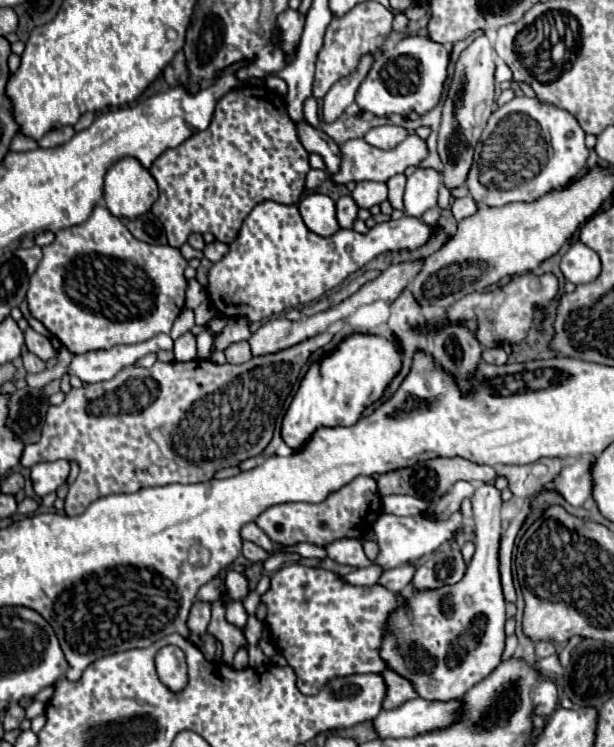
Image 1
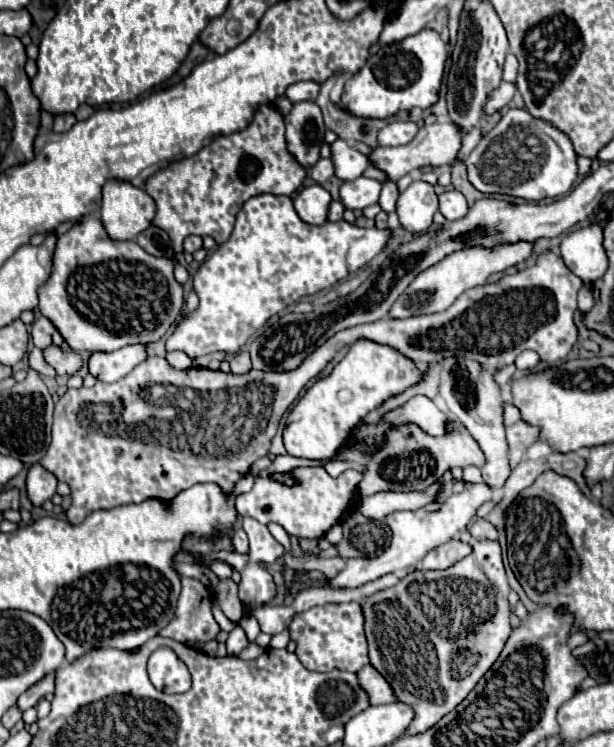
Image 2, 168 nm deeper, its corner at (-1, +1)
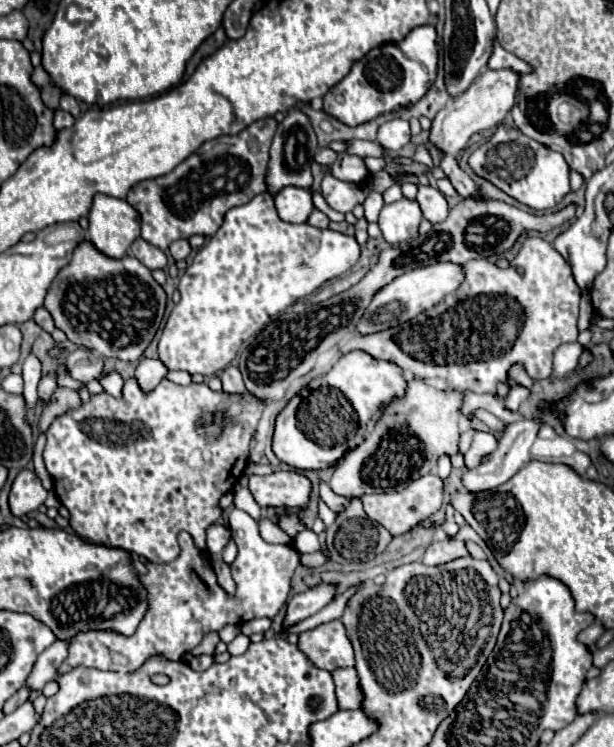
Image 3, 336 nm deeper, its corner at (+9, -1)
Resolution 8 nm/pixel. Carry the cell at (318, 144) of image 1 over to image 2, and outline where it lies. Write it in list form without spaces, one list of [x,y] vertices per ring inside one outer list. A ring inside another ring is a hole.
[[[337,139],[331,145],[331,159],[335,163],[335,175],[343,181],[357,179],[363,175],[367,167],[371,167],[371,161],[367,161],[367,155],[349,147],[343,139]]]

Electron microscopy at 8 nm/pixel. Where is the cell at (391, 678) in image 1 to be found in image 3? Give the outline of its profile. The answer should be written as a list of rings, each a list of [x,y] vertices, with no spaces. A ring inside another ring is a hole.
[[[355,669],[333,671],[333,681],[337,687],[337,701],[341,709],[361,709],[363,707],[365,695],[361,691]]]

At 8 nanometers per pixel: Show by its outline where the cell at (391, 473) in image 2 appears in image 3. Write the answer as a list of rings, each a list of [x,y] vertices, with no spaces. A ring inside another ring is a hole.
[[[417,379],[409,381],[405,397],[393,399],[385,411],[385,417],[377,421],[375,429],[367,435],[367,439],[339,459],[335,473],[331,477],[331,489],[337,495],[345,495],[345,497],[361,497],[373,491],[389,493],[389,491],[399,491],[409,481],[421,479],[423,475],[431,473],[431,469],[435,467],[441,455],[453,457],[459,453],[459,427],[457,427],[459,407],[461,407],[459,391],[437,391],[433,387],[423,385]]]

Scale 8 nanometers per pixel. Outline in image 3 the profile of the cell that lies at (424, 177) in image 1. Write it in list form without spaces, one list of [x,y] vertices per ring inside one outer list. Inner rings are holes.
[[[403,197],[381,209],[379,227],[381,227],[383,237],[391,245],[397,245],[401,241],[409,241],[419,235],[417,229],[419,229],[421,219],[423,219],[423,215],[421,215],[417,199]]]

